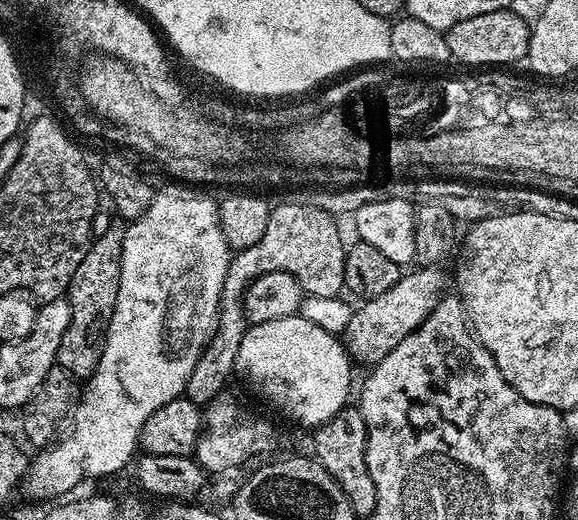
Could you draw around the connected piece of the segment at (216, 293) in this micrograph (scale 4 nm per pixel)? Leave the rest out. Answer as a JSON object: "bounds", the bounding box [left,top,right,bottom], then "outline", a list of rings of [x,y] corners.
{"bounds":[22,191,232,500],"outline":[[[167,191],[164,195],[159,193],[141,217],[126,224],[121,285],[101,361],[86,380],[84,387],[87,388],[84,391],[82,388],[65,430],[54,443],[42,448],[36,459],[30,460],[27,474],[23,476],[22,490],[39,499],[58,500],[63,497],[58,495],[73,490],[78,483],[99,479],[102,475],[115,475],[136,458],[143,426],[157,409],[161,409],[161,405],[180,398],[186,392],[193,365],[197,365],[207,343],[215,336],[221,291],[232,254],[225,233],[221,233],[219,228],[219,209],[214,198],[178,195],[175,191]]]}

